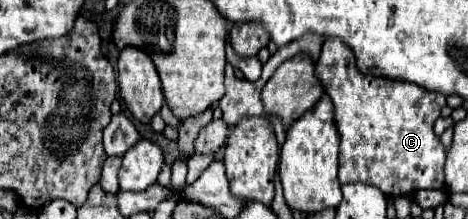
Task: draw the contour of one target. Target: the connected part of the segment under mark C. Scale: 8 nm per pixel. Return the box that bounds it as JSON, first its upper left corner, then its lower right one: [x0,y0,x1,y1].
[316,37,446,197]

